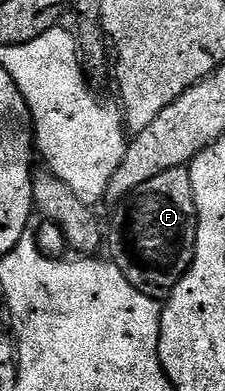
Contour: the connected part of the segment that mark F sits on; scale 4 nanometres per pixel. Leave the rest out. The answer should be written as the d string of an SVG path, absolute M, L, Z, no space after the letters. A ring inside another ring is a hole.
M188 166L167 169L167 173L159 173L159 177L151 177L143 185L139 185L120 204L121 212L117 215L117 224L113 232L107 235L107 251L111 254L111 261L147 297L164 301L169 298L169 292L177 282L187 273L193 260L195 245L197 244L197 210L195 197L191 189L191 177Z

